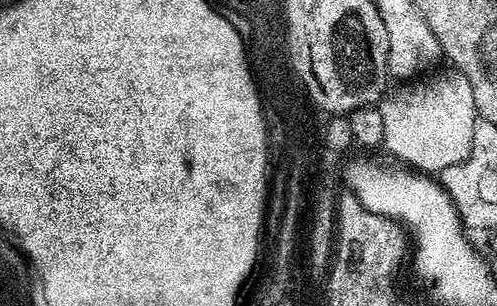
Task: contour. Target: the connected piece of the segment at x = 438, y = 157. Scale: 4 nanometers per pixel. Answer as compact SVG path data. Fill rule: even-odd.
M452 75L452 77L430 77L431 76L428 76L426 79L415 79L410 83L400 84L403 86L401 86L396 93L388 92L377 105L381 119L383 120L383 145L385 146L385 149L388 149L393 156L400 157L400 159L403 160L400 162L406 163L408 166L414 167L419 171L433 171L431 169L434 169L434 171L440 171L453 166L459 167L463 164L464 159L466 159L471 150L473 131L475 130L475 122L477 120L475 104L473 103L473 89L469 87L469 83L463 77L458 75Z

